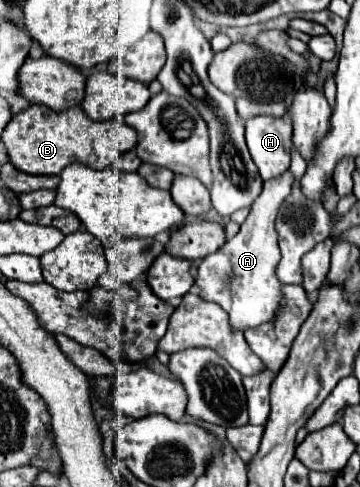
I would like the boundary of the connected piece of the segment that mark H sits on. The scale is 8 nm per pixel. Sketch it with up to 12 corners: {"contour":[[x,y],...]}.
{"contour":[[288,115],[246,121],[248,149],[264,181],[290,167]]}

